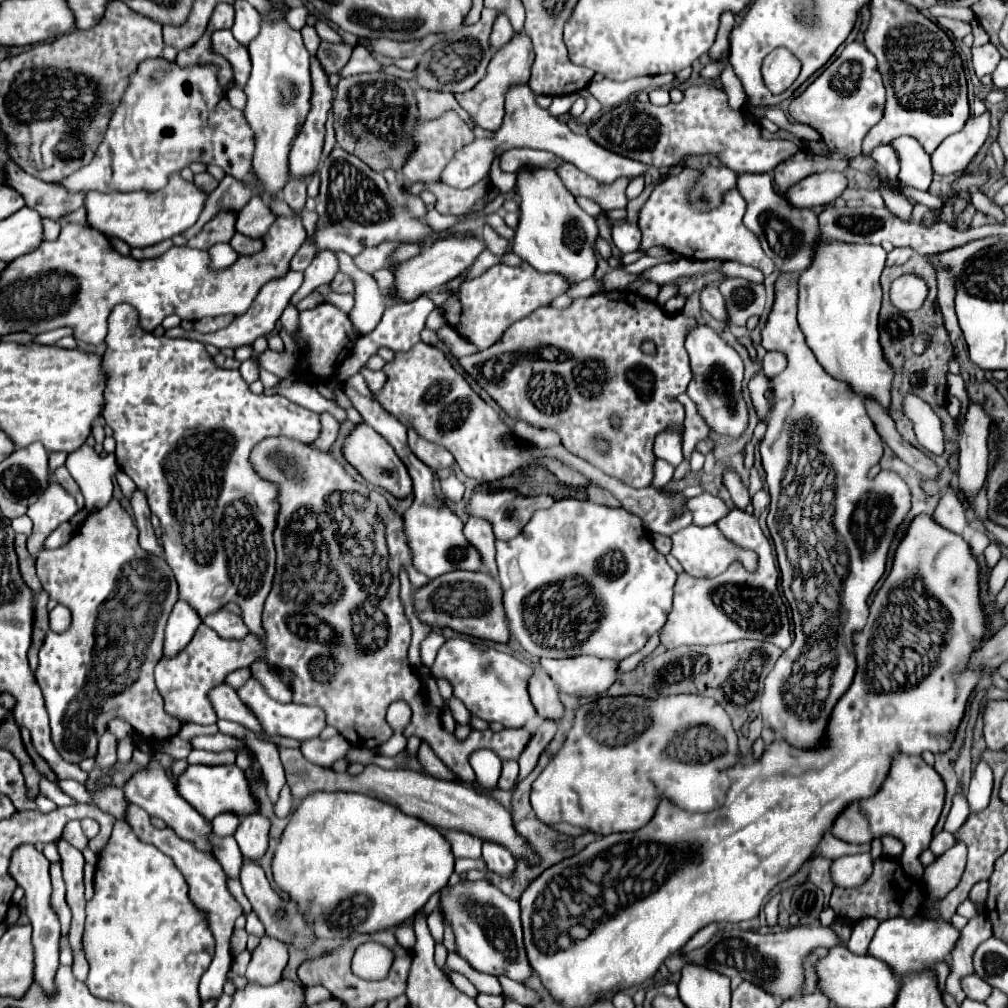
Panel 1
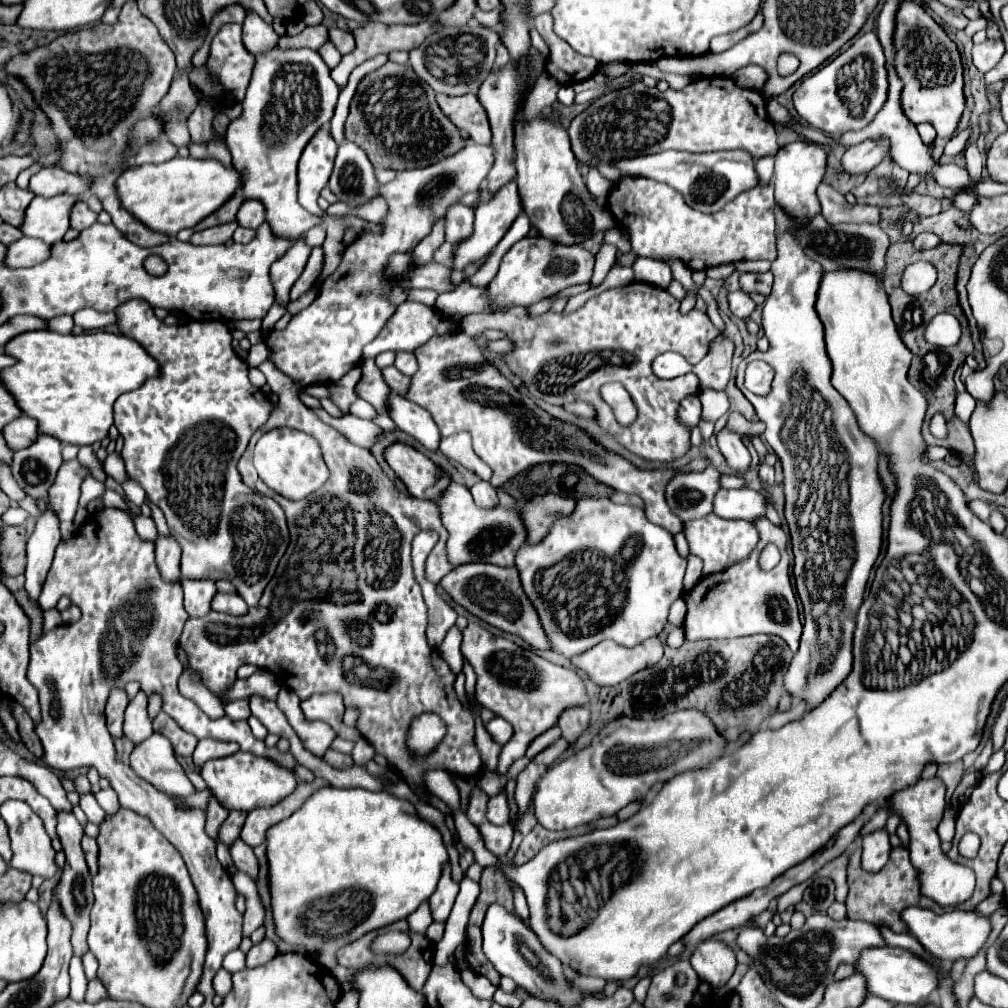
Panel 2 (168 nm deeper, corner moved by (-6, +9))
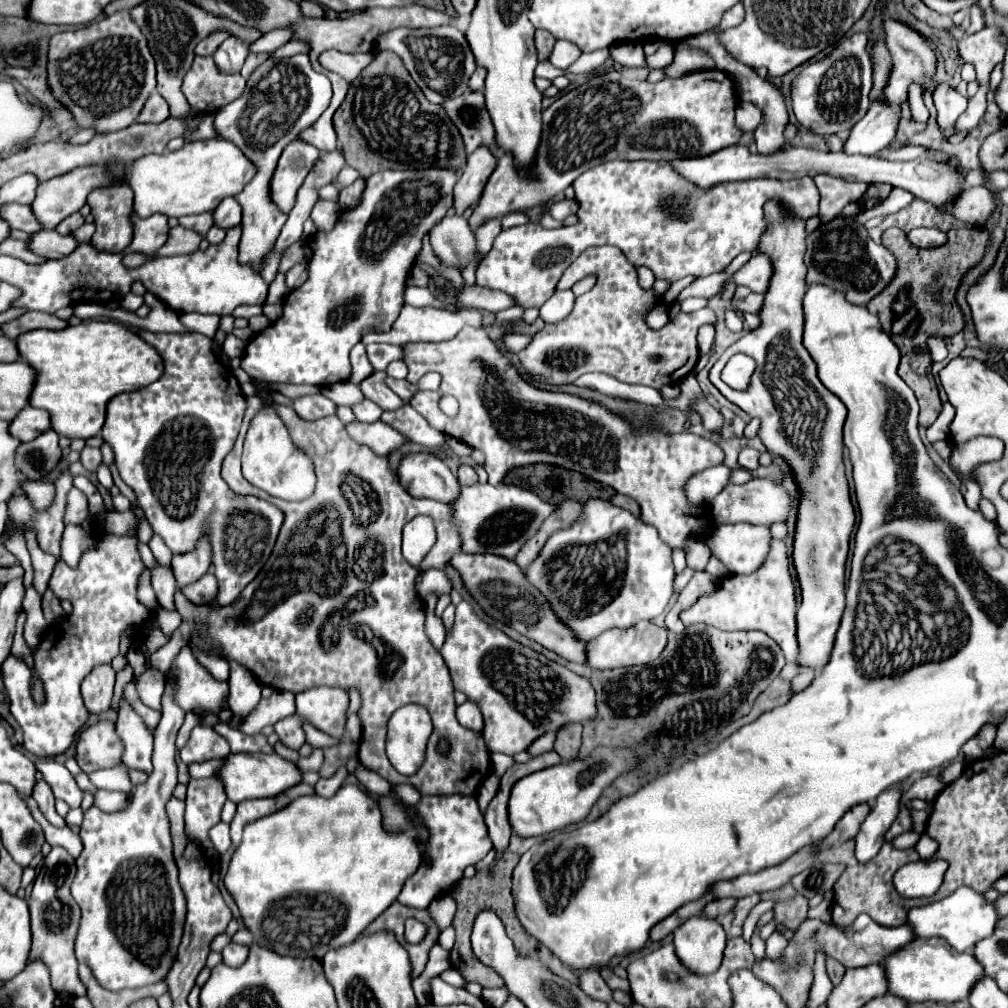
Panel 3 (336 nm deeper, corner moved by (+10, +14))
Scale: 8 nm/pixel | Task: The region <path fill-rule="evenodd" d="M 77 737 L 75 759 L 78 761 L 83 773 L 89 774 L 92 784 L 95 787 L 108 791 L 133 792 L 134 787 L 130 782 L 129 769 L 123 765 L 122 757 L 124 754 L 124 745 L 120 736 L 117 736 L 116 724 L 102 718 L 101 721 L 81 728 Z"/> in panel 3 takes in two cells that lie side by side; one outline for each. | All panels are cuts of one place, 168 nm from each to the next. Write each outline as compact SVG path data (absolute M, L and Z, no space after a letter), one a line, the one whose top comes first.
M102 718L101 721L90 725L90 727L84 726L81 728L76 737L78 740L75 759L78 761L77 763L83 773L91 774L123 764L124 745L120 736L117 736L116 724L114 722Z
M120 764L117 765L117 767L91 773L89 774L89 779L91 779L92 784L94 784L98 790L133 792L134 787L128 777L128 771L128 768Z

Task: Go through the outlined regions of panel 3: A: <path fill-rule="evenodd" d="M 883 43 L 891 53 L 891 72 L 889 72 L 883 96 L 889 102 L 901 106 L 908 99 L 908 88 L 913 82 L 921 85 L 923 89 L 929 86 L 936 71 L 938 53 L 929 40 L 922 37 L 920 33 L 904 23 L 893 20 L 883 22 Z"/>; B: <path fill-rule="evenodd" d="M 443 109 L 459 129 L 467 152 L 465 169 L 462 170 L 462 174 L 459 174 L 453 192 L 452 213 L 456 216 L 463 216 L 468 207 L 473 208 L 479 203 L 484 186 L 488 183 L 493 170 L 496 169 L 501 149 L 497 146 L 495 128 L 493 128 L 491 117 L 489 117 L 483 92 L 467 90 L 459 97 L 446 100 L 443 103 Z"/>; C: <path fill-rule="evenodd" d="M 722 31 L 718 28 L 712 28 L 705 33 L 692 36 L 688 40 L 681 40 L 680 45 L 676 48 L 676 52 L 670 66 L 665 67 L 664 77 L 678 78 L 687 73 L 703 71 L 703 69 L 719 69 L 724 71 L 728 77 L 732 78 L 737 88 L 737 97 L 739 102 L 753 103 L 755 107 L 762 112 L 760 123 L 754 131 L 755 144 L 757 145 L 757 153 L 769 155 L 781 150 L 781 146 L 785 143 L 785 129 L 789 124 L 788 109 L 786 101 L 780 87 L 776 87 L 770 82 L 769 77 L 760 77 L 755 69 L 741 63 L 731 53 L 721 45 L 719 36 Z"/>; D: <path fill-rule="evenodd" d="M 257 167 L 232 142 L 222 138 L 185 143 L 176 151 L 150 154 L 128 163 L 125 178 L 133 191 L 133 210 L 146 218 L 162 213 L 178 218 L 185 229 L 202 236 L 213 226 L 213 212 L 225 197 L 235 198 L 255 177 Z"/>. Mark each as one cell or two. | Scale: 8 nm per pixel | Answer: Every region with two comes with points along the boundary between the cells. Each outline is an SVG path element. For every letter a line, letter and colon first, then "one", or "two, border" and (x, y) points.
A: one
B: two, border (467, 154), (480, 145), (484, 145), (497, 158)
C: two, border (680, 44), (684, 43), (702, 51), (715, 67)
D: two, border (213, 211), (208, 210), (197, 214), (182, 215), (178, 218)

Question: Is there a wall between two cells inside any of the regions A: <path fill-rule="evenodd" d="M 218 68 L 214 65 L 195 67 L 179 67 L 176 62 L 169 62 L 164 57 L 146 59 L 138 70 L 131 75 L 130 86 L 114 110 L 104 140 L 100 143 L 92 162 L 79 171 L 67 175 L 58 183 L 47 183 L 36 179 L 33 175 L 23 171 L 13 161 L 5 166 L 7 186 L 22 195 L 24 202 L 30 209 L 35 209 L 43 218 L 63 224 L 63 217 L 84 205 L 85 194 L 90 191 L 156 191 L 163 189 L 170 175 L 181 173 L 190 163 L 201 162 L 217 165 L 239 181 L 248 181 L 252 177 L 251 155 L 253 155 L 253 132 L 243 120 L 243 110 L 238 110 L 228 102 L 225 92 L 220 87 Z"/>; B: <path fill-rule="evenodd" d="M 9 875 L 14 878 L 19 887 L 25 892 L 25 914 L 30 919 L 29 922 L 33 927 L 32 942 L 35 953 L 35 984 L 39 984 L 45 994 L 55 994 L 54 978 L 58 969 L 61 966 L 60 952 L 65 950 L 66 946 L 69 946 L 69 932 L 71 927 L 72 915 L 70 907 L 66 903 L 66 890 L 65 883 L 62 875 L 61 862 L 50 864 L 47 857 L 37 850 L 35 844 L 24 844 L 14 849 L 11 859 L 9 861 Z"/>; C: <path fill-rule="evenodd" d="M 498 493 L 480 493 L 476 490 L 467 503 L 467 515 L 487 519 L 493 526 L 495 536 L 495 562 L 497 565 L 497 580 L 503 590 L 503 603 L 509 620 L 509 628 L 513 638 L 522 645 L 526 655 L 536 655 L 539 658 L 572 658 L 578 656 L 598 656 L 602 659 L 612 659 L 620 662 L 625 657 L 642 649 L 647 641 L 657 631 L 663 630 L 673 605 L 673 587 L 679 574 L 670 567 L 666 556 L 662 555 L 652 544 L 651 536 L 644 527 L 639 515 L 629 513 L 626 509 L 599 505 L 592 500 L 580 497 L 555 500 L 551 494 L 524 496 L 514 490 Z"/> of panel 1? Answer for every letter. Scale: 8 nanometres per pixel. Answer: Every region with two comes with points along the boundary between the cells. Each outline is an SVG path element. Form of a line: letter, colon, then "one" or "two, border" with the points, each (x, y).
A: two, border (58, 184), (71, 193), (81, 193), (83, 195)
B: two, border (51, 864), (48, 867), (51, 887), (49, 901), (60, 927), (60, 951)
C: two, border (555, 500), (551, 506), (537, 510), (520, 532), (512, 538), (495, 538)

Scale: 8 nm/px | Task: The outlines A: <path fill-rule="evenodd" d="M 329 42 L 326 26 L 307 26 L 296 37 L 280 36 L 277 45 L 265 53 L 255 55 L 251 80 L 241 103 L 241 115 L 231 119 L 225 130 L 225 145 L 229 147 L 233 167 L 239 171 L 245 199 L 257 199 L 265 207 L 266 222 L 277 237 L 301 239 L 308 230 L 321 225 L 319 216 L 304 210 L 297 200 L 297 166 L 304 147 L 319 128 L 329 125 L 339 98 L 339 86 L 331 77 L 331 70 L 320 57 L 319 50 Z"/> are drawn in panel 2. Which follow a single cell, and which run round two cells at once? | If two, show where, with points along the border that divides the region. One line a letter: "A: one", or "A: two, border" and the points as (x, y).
A: two, border (277, 45), (281, 47), (308, 47), (316, 50)

